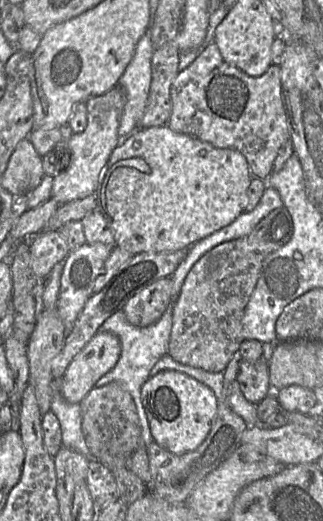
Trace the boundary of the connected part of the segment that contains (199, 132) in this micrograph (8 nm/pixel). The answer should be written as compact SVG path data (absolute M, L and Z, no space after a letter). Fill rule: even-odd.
M211 42L172 82L172 110L167 125L177 133L193 136L216 148L240 151L252 176L267 180L278 151L290 139L280 75L280 67L271 64L260 77L251 77L227 63L217 45Z

